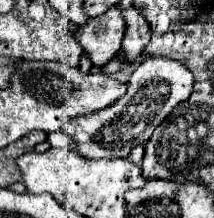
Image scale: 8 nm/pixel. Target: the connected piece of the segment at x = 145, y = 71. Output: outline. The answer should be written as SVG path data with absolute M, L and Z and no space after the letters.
M146 58L132 72L128 90L120 102L114 102L96 114L82 114L80 118L72 118L72 122L68 122L62 132L68 136L70 148L84 158L126 158L134 146L146 144L150 140L156 126L162 124L174 106L188 100L192 94L192 84L192 72L184 64L170 58Z

